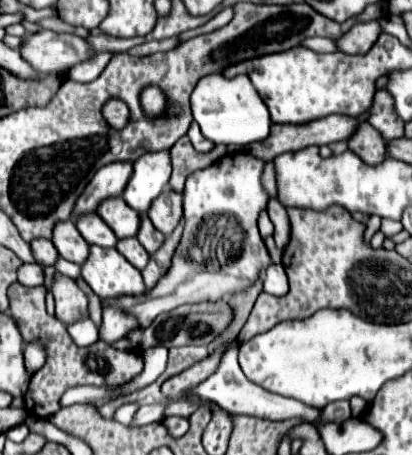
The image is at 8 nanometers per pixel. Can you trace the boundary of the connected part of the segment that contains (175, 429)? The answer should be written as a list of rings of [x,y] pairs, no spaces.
[[[166,416],[163,424],[173,438],[182,437],[189,430],[189,420],[183,417]]]

